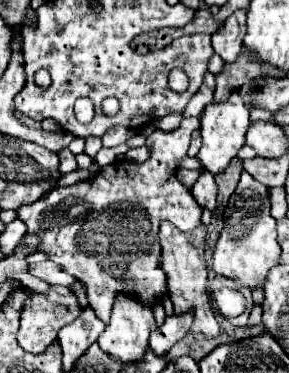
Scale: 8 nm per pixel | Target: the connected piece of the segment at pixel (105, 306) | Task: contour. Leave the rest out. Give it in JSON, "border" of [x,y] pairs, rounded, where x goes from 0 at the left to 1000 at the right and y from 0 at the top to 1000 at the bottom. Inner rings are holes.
{"border":[[[633,316],[626,338],[599,354],[540,346],[502,381],[522,402],[522,424],[502,440],[405,429],[349,450],[336,466],[322,466],[322,477],[232,504],[190,504],[156,531],[59,563],[66,584],[93,601],[93,622],[114,622],[149,643],[135,670],[156,676],[183,702],[197,702],[225,729],[273,745],[273,756],[301,777],[315,826],[363,869],[384,853],[391,799],[405,783],[467,783],[481,804],[495,804],[495,815],[509,815],[516,826],[529,826],[536,810],[564,810],[564,799],[578,794],[578,740],[564,740],[564,724],[550,718],[557,670],[543,622],[557,590],[585,590],[633,622],[675,617],[696,601],[702,558],[675,542],[668,520],[612,483],[612,434],[647,418],[661,359],[682,343],[682,316]]]}

